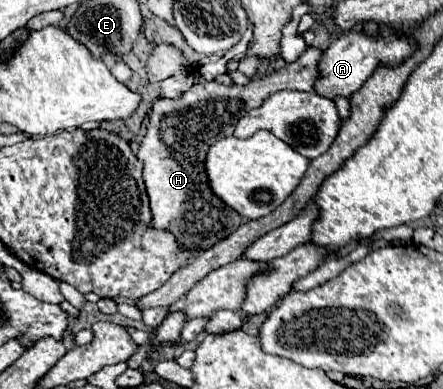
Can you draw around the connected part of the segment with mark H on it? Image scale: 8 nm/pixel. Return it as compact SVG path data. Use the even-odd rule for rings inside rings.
M308 47L298 61L288 63L262 79L252 79L248 85L226 87L216 81L196 83L178 99L154 101L146 135L138 149L138 159L144 163L144 183L150 197L152 225L156 225L156 229L170 229L186 249L208 249L216 241L228 237L242 223L242 217L228 209L208 189L204 173L208 147L214 141L232 135L240 117L250 109L260 107L272 93L284 89L312 91L320 57L320 49Z

